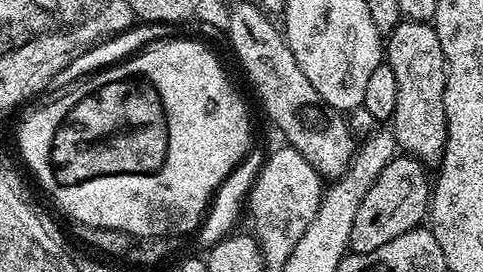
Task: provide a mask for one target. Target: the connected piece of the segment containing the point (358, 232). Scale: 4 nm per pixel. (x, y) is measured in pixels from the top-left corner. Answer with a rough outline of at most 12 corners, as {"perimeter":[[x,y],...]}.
{"perimeter":[[397,156],[366,192],[348,249],[369,254],[425,221],[430,174]]}

